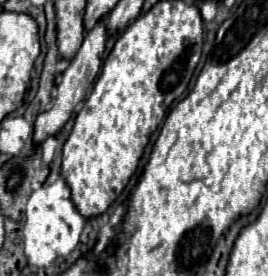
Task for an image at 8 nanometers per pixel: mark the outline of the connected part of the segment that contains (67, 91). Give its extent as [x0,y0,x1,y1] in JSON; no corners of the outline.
[35,18,109,142]

